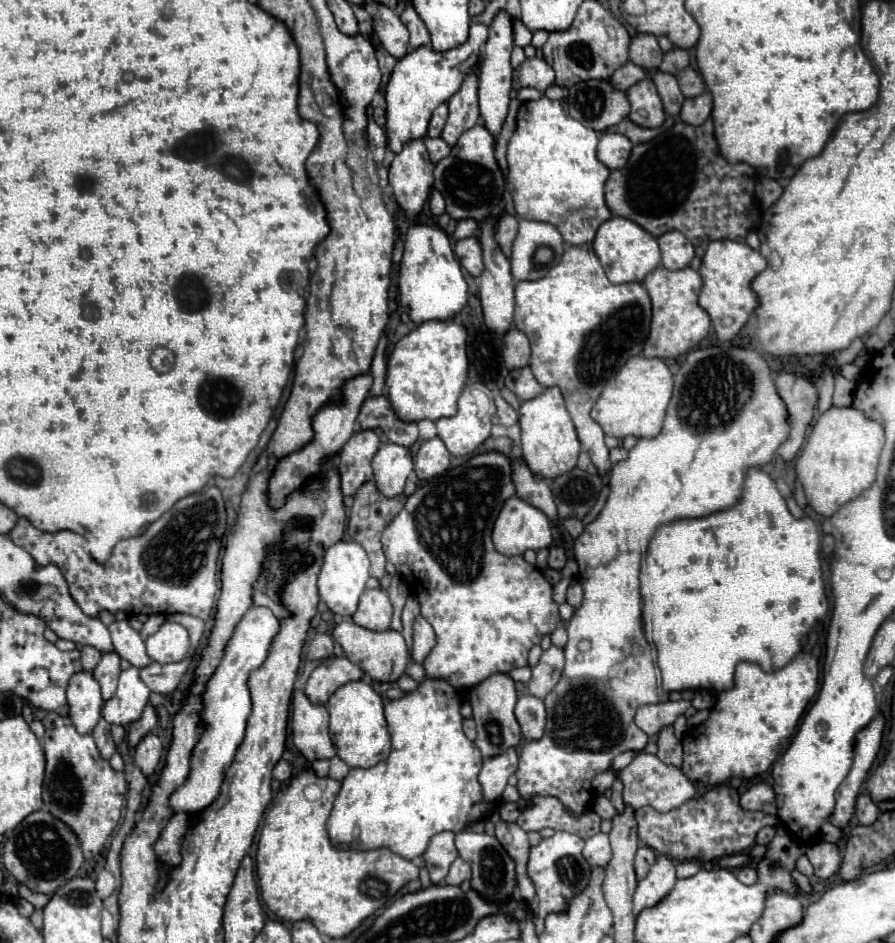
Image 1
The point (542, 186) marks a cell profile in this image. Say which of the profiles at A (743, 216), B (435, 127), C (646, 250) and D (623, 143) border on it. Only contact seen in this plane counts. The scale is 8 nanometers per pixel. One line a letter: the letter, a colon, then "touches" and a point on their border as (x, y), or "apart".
A: touches (604, 194)
B: apart
C: touches (599, 227)
D: touches (599, 159)

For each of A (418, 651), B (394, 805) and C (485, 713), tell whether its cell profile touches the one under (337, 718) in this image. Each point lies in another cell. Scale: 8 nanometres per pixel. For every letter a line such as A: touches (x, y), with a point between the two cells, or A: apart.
A: apart
B: touches (390, 742)
C: apart

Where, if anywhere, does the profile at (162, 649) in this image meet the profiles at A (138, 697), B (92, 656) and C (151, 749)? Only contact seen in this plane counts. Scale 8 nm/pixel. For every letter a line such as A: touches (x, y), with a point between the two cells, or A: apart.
A: apart
B: apart
C: apart

